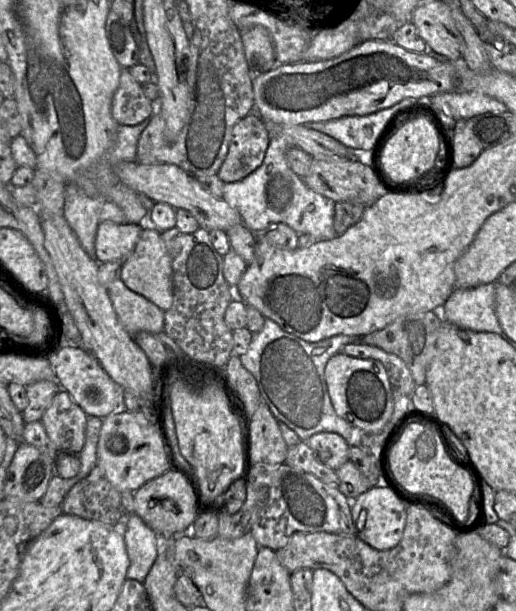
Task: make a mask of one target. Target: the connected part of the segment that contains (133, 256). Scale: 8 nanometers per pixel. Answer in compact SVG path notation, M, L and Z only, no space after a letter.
M146 225L143 228L133 252L123 260L121 280L129 289L144 296L162 311L165 312L172 306L174 295L172 261L161 232L154 226Z

